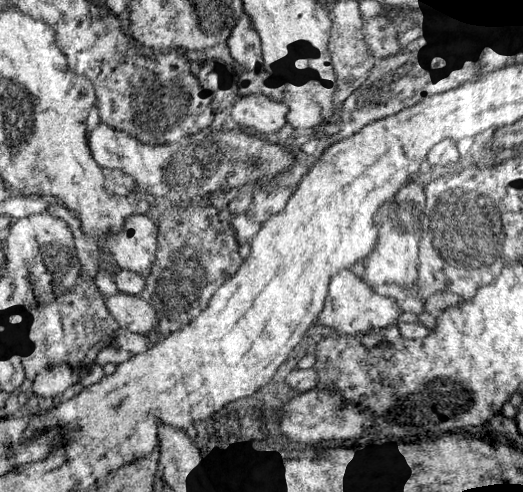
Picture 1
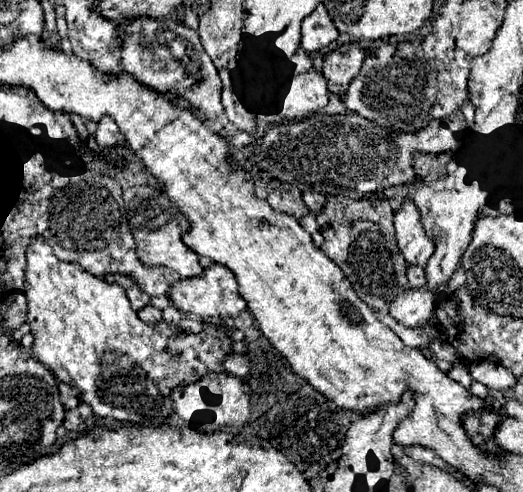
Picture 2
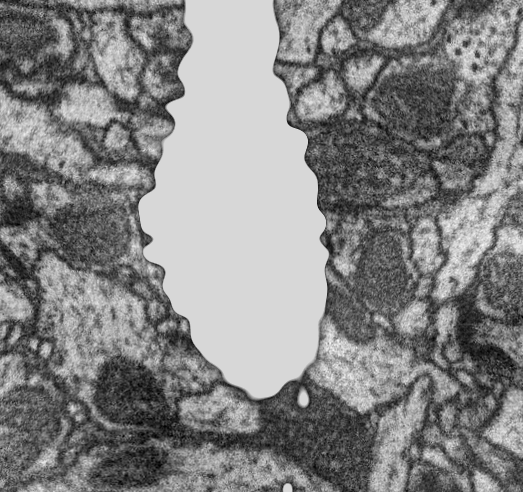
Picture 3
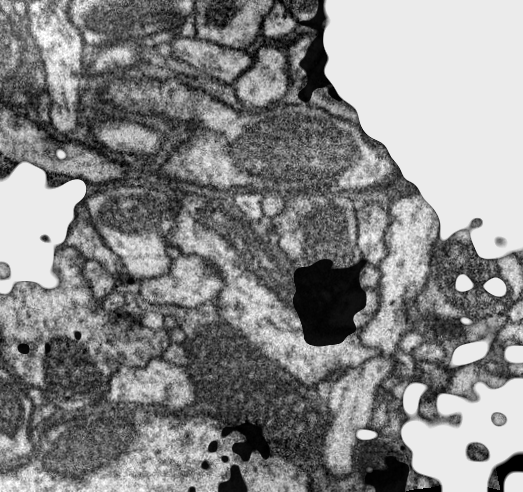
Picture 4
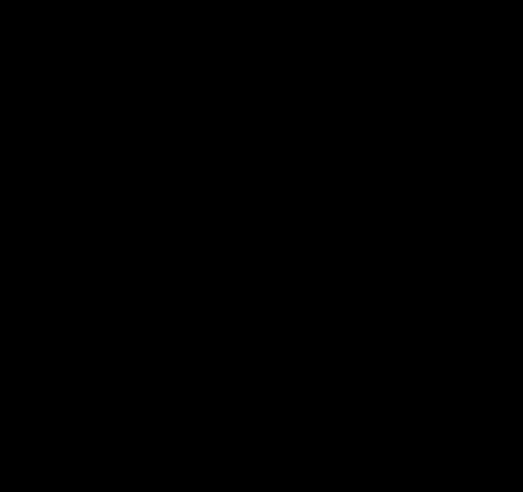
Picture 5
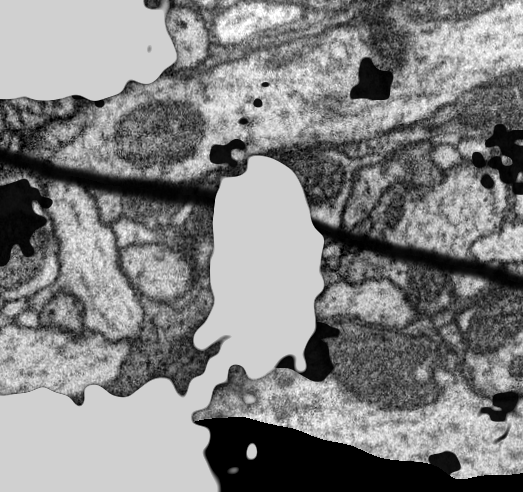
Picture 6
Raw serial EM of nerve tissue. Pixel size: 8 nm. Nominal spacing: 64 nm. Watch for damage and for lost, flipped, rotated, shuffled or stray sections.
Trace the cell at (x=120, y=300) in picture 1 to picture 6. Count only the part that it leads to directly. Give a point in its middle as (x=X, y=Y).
(x=157, y=272)

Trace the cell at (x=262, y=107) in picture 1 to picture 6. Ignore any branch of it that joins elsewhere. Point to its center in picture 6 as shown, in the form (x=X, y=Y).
(x=178, y=33)

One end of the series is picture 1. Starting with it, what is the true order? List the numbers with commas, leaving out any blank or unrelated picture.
1, 2, 3, 4, 6

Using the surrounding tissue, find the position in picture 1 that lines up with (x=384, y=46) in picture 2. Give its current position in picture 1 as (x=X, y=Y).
(x=179, y=57)

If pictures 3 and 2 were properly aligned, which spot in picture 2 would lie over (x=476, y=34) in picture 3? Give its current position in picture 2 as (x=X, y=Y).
(x=466, y=15)

